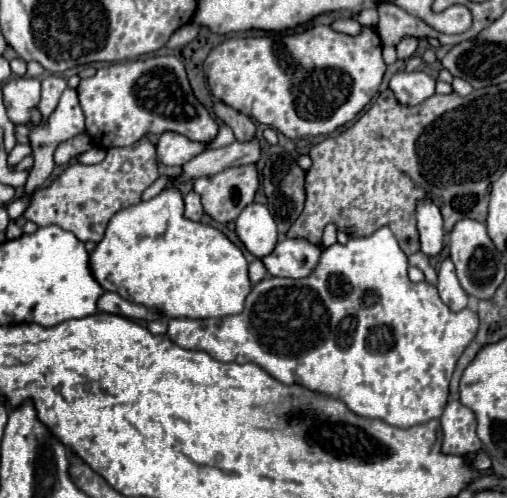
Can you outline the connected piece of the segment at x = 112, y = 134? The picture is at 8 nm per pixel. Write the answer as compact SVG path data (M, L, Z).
M150 56L136 62L112 64L100 68L92 78L84 78L78 86L80 106L86 116L86 134L100 148L126 148L146 134L162 134L166 130L184 134L192 142L210 142L218 134L218 124L208 110L194 98L186 78L184 64L176 56Z

